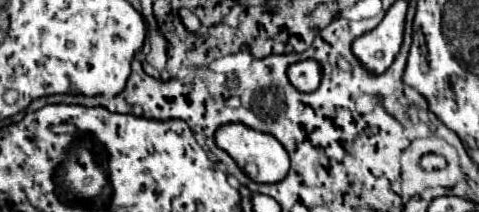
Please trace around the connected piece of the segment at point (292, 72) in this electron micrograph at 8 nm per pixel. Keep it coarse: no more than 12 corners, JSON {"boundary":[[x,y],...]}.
{"boundary":[[315,60],[295,62],[287,76],[301,92],[313,92],[321,82]]}

